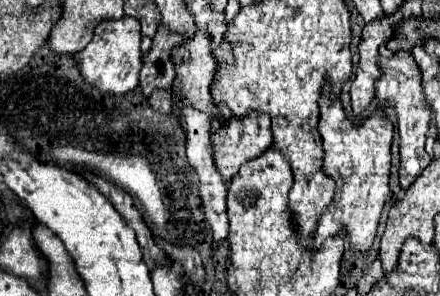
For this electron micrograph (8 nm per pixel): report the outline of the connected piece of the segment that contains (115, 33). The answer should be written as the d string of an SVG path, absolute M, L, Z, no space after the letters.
M123 16L119 20L101 22L95 30L93 40L75 54L75 60L79 62L81 74L87 82L91 82L101 92L113 92L113 94L125 94L137 88L139 84L139 70L143 66L141 60L141 26L139 18L135 16Z

